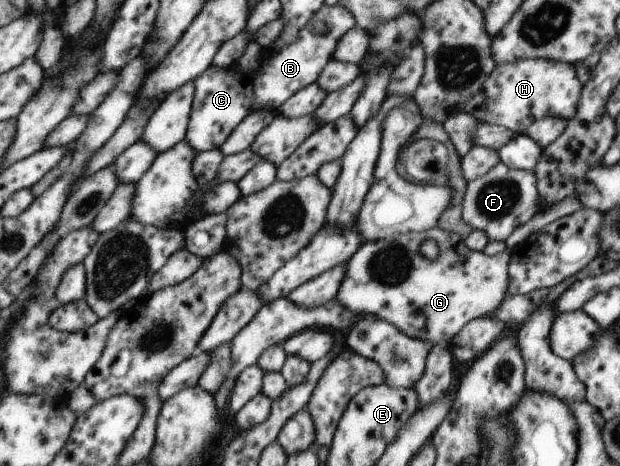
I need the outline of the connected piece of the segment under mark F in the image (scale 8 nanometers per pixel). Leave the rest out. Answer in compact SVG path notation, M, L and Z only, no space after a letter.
M500 162L484 176L467 181L467 191L461 207L466 224L486 233L490 241L504 241L518 226L526 224L541 210L534 171L511 169Z

